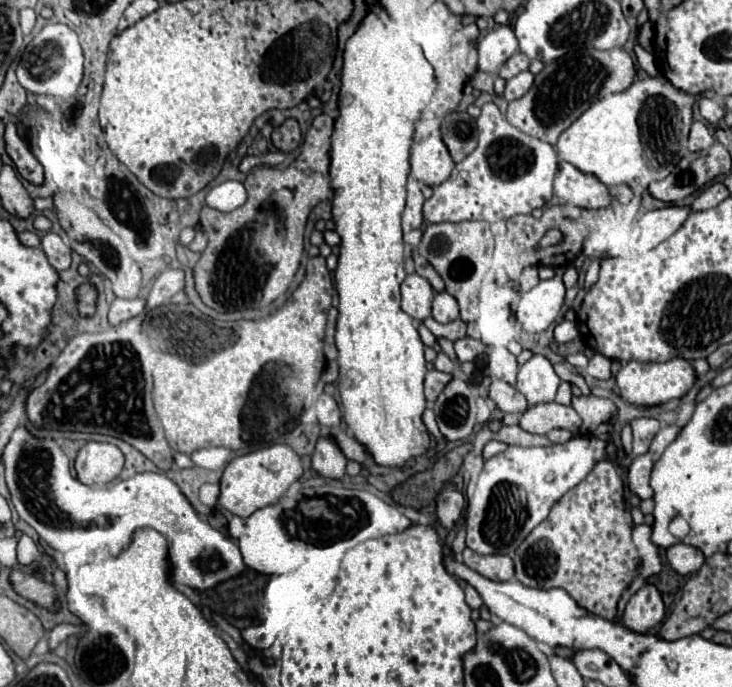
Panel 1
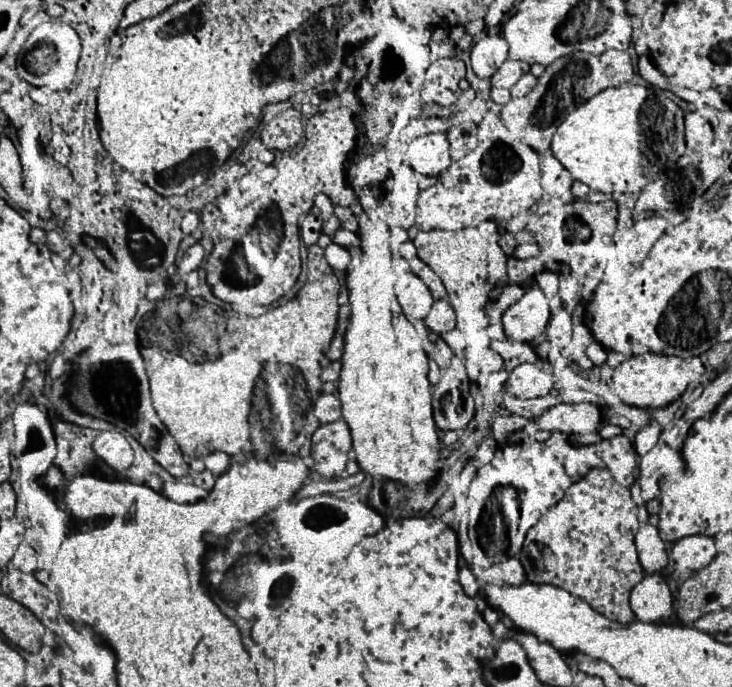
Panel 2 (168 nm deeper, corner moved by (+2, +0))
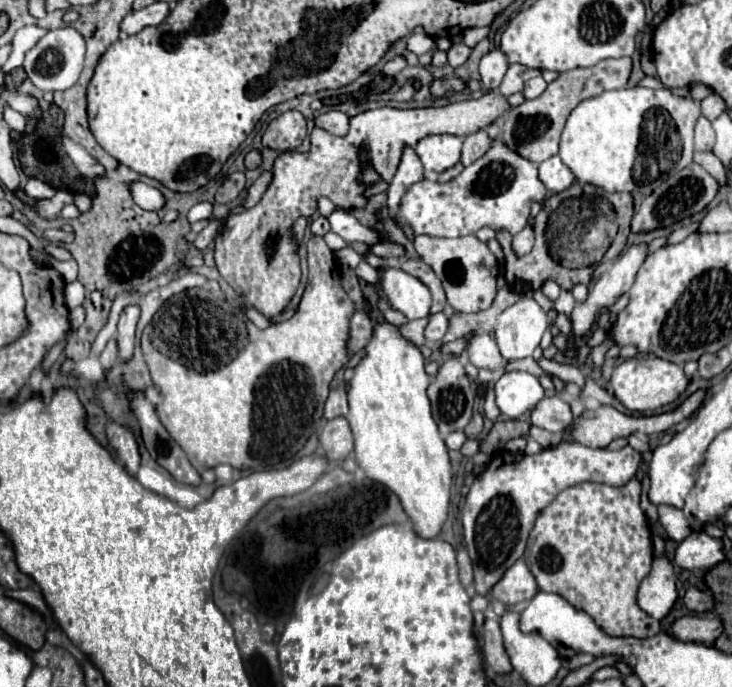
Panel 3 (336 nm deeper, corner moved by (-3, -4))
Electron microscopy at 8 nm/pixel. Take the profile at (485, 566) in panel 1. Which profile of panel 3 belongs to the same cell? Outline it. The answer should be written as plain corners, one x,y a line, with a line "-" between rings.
518,559
504,573
504,577
494,585
490,595
508,607
514,607
520,603
528,603
536,593
538,593
538,585
536,585
534,575
526,567
524,559

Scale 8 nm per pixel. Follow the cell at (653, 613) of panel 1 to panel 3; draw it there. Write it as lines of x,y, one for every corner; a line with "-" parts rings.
660,555
652,561
650,573
640,583
638,605
654,619
664,619
678,599
676,573
672,563

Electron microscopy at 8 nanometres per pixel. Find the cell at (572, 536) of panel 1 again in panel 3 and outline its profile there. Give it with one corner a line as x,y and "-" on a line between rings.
636,477
622,487
578,483
564,489
538,513
526,547
526,563
538,587
586,611
610,637
646,639
660,633
660,623
636,603
638,585
648,575
652,557
652,537
640,509

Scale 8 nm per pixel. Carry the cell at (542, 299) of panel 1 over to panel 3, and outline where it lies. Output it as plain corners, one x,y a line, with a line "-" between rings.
532,297
520,299
498,317
494,337
500,355
506,361
530,357
548,327
550,323
544,309

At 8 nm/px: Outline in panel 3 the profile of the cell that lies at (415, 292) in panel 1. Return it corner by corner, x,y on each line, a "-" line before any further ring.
386,263
382,267
382,289
386,293
386,301
392,309
404,313
408,319
426,317
432,305
432,297
428,287
420,283
420,279
408,275
400,267

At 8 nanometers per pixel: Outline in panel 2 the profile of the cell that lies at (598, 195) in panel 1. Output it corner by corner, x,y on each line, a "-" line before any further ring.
549,155
543,161
543,187
545,187
545,193
551,197
561,197
569,193
573,187
571,173
553,155

